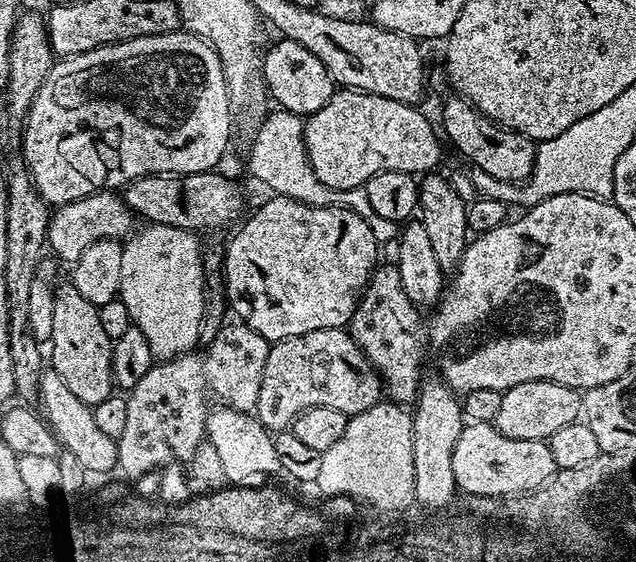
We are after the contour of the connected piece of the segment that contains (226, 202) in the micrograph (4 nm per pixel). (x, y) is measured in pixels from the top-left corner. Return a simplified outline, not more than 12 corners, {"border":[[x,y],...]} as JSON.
{"border":[[220,171],[146,175],[124,186],[137,218],[189,231],[246,213]]}

